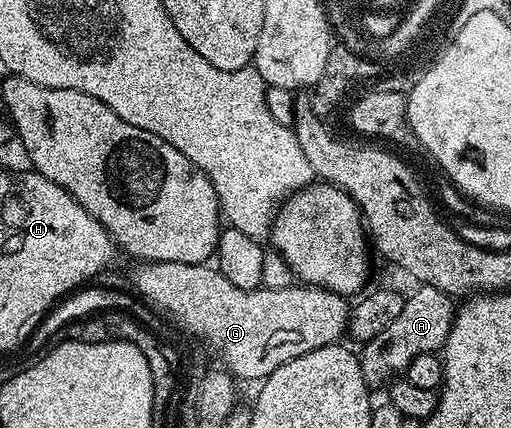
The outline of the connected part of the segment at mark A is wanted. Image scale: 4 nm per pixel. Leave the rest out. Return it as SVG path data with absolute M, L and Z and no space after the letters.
M424 284L415 289L414 293L406 296L400 315L381 334L376 334L376 338L361 345L362 373L366 383L371 386L389 385L395 377L405 373L416 354L438 354L446 347L446 339L456 315L455 301L436 286Z

